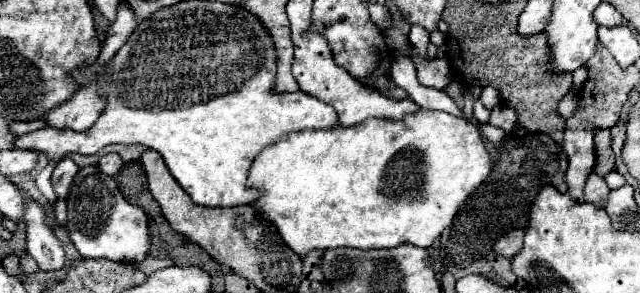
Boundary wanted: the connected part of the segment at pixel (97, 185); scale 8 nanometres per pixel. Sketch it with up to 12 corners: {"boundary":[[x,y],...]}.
{"boundary":[[79,169],[67,229],[81,257],[141,263],[147,215]]}

